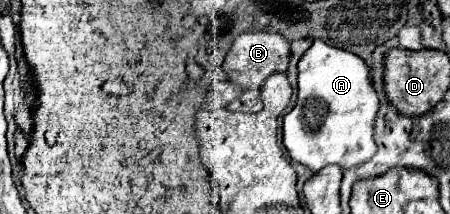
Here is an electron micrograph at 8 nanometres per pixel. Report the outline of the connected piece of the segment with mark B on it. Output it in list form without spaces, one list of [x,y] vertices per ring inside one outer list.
[[[247,32],[235,38],[223,70],[227,72],[229,80],[239,84],[239,88],[243,90],[243,102],[245,104],[237,104],[235,110],[243,110],[243,112],[259,112],[263,108],[261,102],[261,88],[267,80],[267,76],[275,74],[275,72],[287,72],[287,64],[289,64],[291,52],[289,52],[289,42],[285,36],[281,34],[271,34],[271,32]]]

